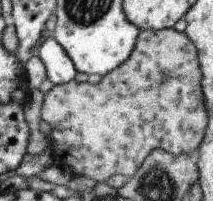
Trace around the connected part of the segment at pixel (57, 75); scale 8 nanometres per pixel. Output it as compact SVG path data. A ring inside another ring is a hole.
M52 38L42 39L36 47L37 57L44 65L46 76L53 86L66 84L74 78L76 68L60 45Z

